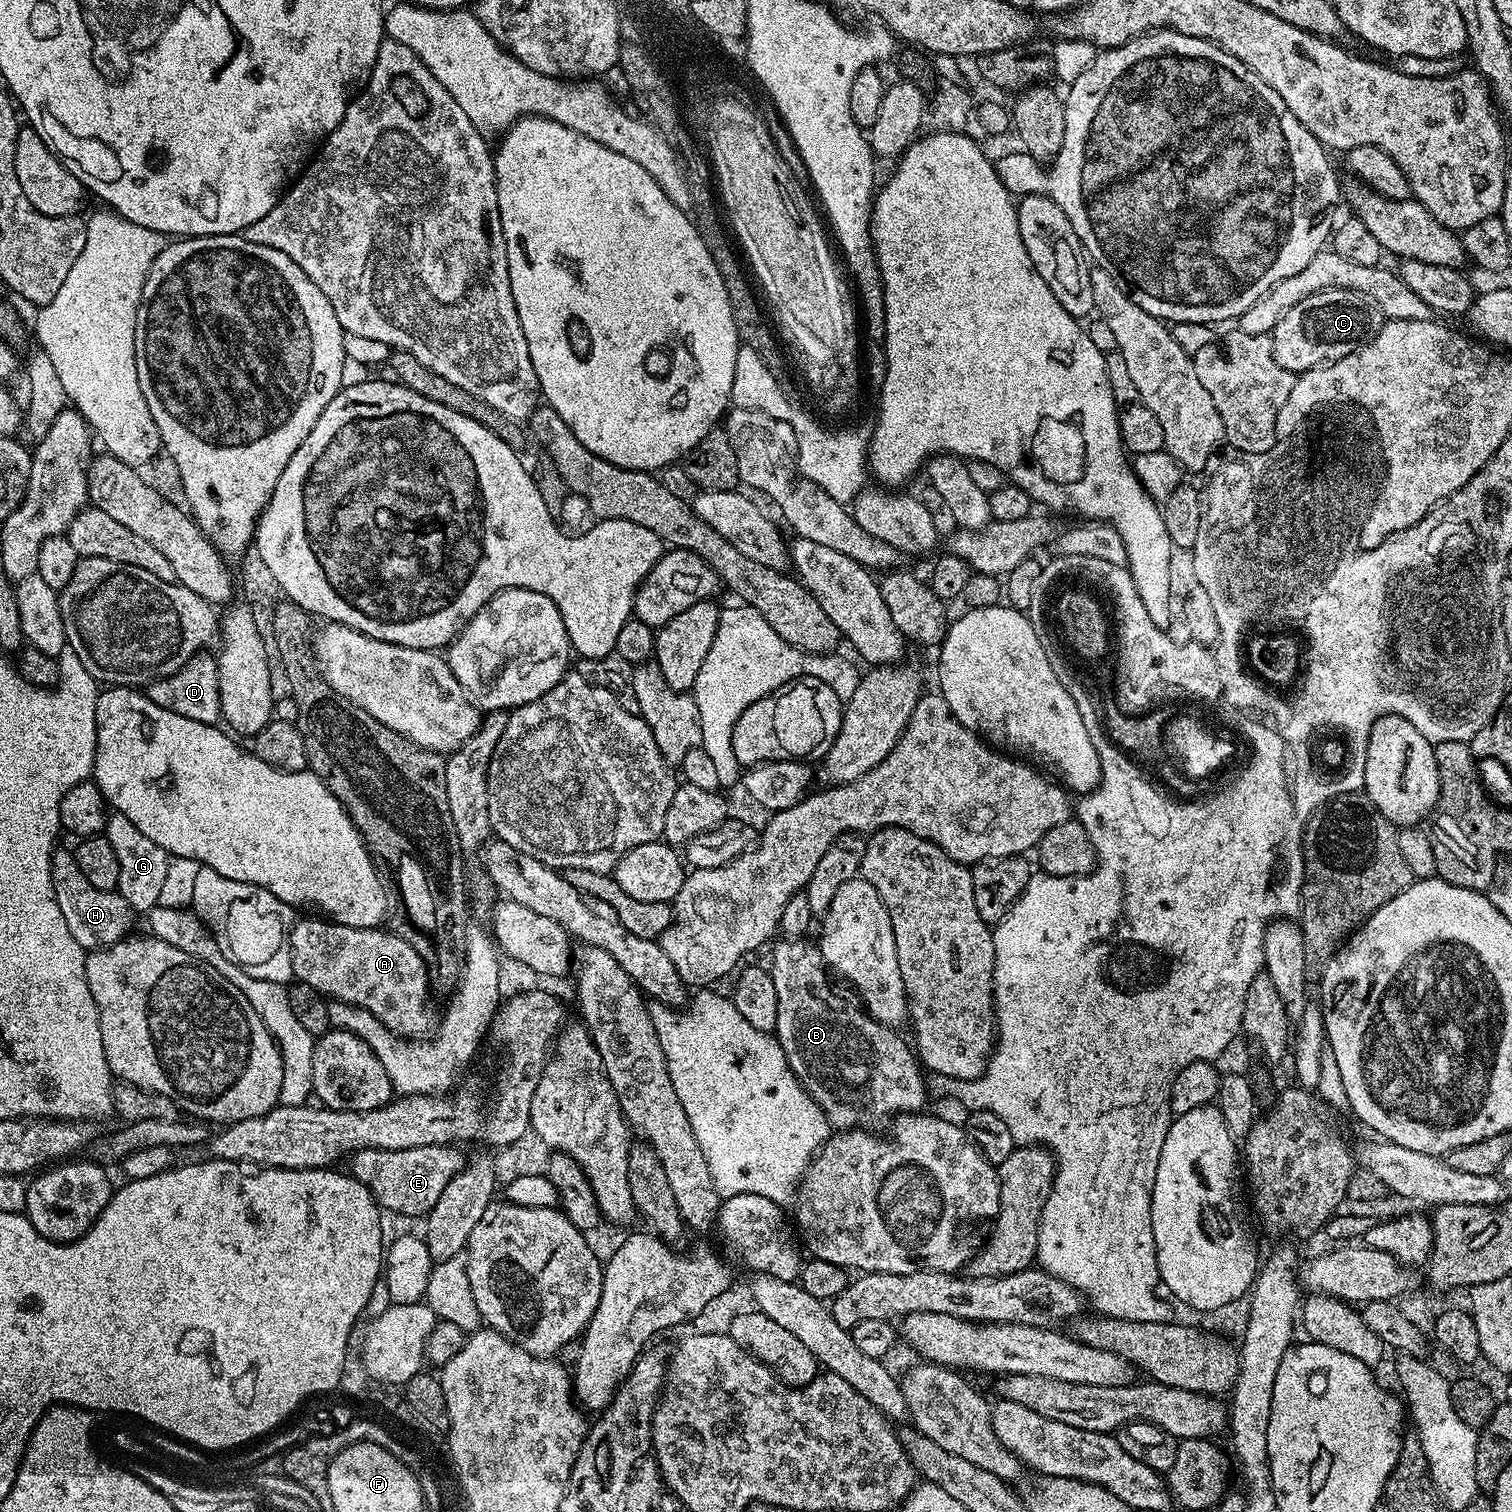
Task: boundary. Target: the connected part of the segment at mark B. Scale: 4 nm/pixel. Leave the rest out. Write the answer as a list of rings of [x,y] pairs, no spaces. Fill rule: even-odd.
[[[780,938],[771,945],[773,948],[770,971],[774,982],[774,995],[778,997],[778,1018],[774,1035],[786,1054],[790,1070],[810,1094],[810,1098],[814,1098],[814,1102],[826,1114],[833,1129],[868,1130],[876,1126],[872,1124],[878,1123],[879,1120],[888,1122],[901,1114],[919,1113],[924,1104],[926,1076],[913,1045],[909,1041],[907,1044],[896,1033],[899,1031],[895,1027],[879,1024],[855,999],[847,1000],[832,989],[832,984],[828,981],[830,972],[820,949],[810,941],[808,938]]]

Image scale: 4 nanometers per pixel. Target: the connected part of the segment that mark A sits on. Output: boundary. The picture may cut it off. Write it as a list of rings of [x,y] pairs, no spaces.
[[[327,918],[312,919],[316,920],[299,921],[299,919],[297,919],[287,933],[286,956],[288,954],[288,960],[292,963],[292,968],[290,967],[291,975],[296,975],[295,979],[299,981],[299,983],[305,984],[306,986],[314,986],[314,990],[318,990],[329,1001],[340,1001],[365,1008],[370,1014],[374,1014],[374,1018],[378,1018],[378,1022],[382,1022],[382,1026],[386,1026],[386,1030],[390,1030],[395,1036],[402,1036],[406,1040],[423,1040],[429,1034],[437,1031],[438,1019],[436,1020],[436,1008],[432,1005],[431,998],[428,997],[428,976],[430,980],[430,968],[420,952],[414,950],[414,946],[410,946],[410,942],[403,940],[397,932],[385,930],[383,927],[355,928],[354,926],[335,923]]]

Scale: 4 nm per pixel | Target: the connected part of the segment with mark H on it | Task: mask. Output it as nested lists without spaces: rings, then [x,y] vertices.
[[[60,846],[52,853],[52,881],[54,882],[54,898],[58,898],[62,918],[66,918],[66,927],[70,929],[70,934],[74,934],[74,942],[78,942],[78,946],[82,946],[86,950],[109,948],[112,944],[117,944],[119,940],[125,939],[133,931],[134,913],[130,902],[126,902],[126,898],[122,898],[117,891],[97,890],[87,880],[86,874],[82,874],[82,869],[78,867],[75,851],[68,849],[67,852],[64,846]]]

